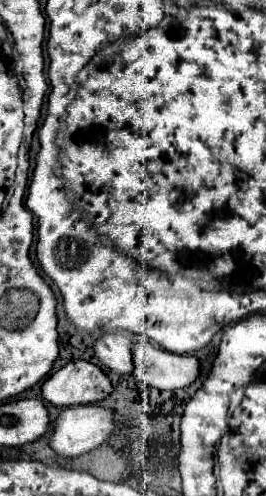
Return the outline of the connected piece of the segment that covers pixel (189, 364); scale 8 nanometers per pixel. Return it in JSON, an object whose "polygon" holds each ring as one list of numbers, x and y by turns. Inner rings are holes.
{"polygon":[[147,340,133,346,133,362,133,376,159,390,187,388,201,374,201,364,195,356,173,354,153,346]]}

